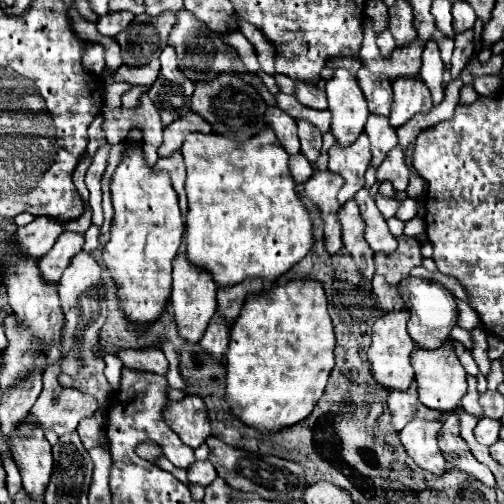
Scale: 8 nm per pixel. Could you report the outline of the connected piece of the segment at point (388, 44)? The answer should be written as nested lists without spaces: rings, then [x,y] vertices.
[[[384,32],[382,36],[378,36],[376,44],[378,44],[378,48],[380,48],[380,54],[382,54],[382,56],[388,56],[388,50],[396,48],[396,42],[392,40],[392,34],[390,34],[390,32]]]

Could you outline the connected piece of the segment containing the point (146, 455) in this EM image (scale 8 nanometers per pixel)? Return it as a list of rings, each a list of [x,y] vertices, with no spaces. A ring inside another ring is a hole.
[[[152,440],[141,442],[136,448],[136,454],[152,464],[163,455],[160,446]]]

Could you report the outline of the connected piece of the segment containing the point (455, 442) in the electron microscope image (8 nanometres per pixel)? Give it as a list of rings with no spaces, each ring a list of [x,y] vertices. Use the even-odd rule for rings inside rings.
[[[446,416],[440,432],[438,432],[438,446],[446,458],[446,462],[452,466],[452,468],[458,468],[462,472],[466,472],[468,476],[472,476],[474,480],[494,488],[496,486],[496,480],[492,476],[492,472],[480,464],[472,452],[468,452],[468,446],[464,444],[464,440],[460,440],[460,432],[458,432],[458,426],[456,424],[456,416]]]

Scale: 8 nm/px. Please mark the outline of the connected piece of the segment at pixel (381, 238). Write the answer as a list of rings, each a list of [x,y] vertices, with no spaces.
[[[362,188],[354,196],[354,200],[356,200],[356,204],[360,208],[360,214],[362,214],[362,220],[366,224],[364,238],[370,244],[372,252],[384,252],[384,254],[394,252],[396,250],[396,238],[390,234],[390,230],[386,226],[386,220],[382,218],[380,210],[376,208],[376,202],[370,196],[370,192],[366,188]]]

